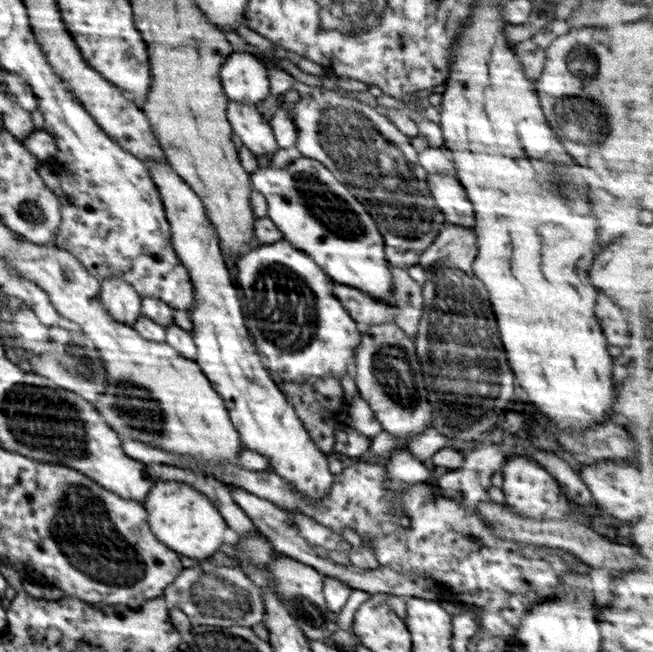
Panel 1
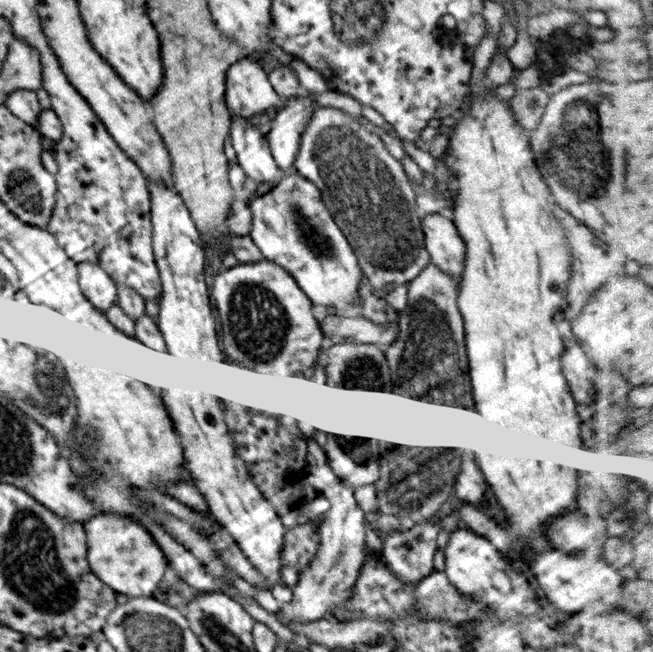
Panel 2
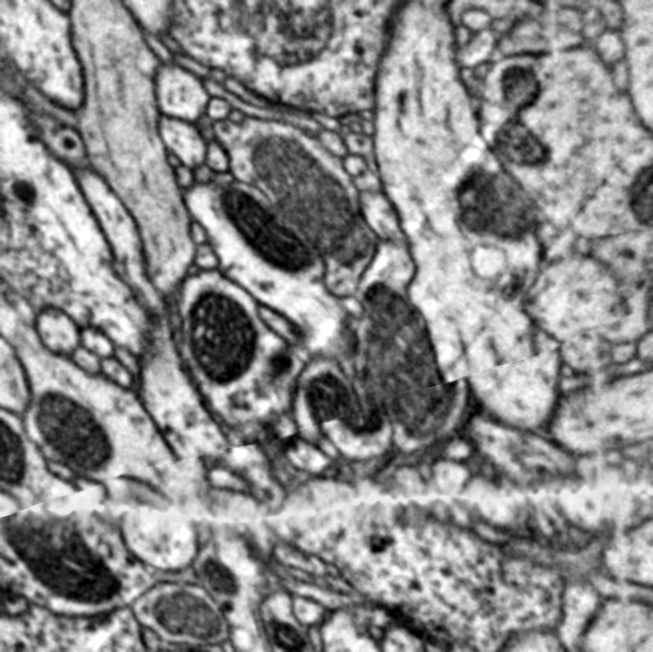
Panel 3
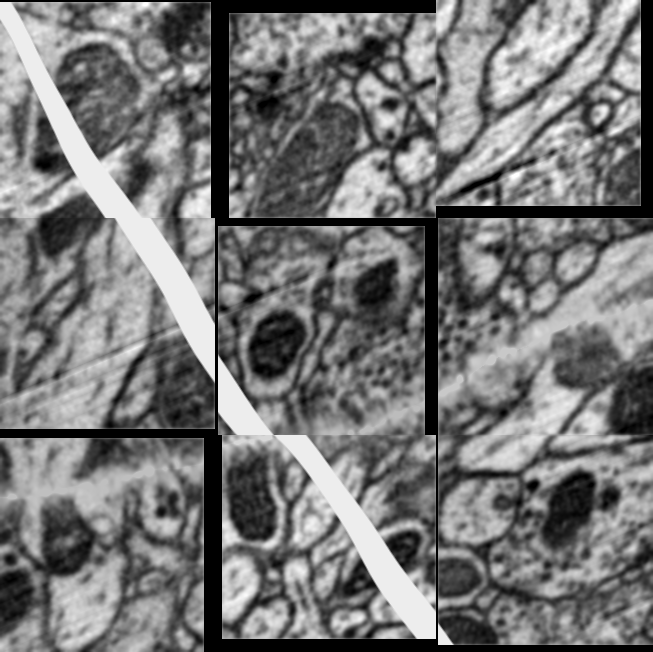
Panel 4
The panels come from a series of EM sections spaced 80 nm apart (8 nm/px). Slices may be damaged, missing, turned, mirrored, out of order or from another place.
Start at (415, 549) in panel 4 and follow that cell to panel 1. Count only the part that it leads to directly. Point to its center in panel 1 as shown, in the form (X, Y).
(300, 587)

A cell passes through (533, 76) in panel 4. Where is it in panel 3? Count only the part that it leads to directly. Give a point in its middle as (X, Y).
(36, 36)

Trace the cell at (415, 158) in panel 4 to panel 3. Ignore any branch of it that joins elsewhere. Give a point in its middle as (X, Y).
(182, 138)

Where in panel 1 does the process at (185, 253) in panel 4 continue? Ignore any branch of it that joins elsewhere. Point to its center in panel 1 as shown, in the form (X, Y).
(458, 209)

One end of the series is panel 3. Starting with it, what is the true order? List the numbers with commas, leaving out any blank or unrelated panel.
3, 1, 2, 4

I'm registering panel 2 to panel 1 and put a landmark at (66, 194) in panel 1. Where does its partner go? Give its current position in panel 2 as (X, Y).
(57, 177)

